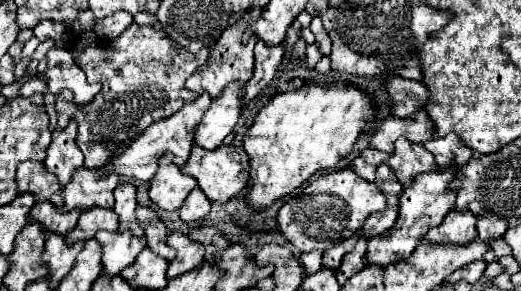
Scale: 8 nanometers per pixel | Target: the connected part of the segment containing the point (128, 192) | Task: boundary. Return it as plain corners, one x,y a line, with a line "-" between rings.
122,182
114,188
114,198
116,198
116,204
112,210
118,214
118,220
120,220
118,232
128,230
132,236
140,238
144,230
140,230
140,226
136,226
136,218
132,218
136,208
136,188
128,182

